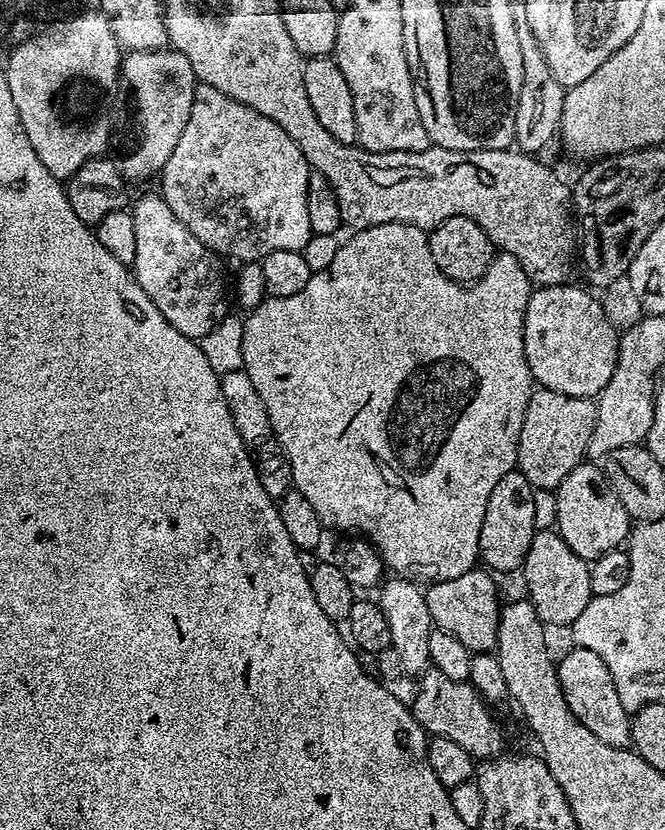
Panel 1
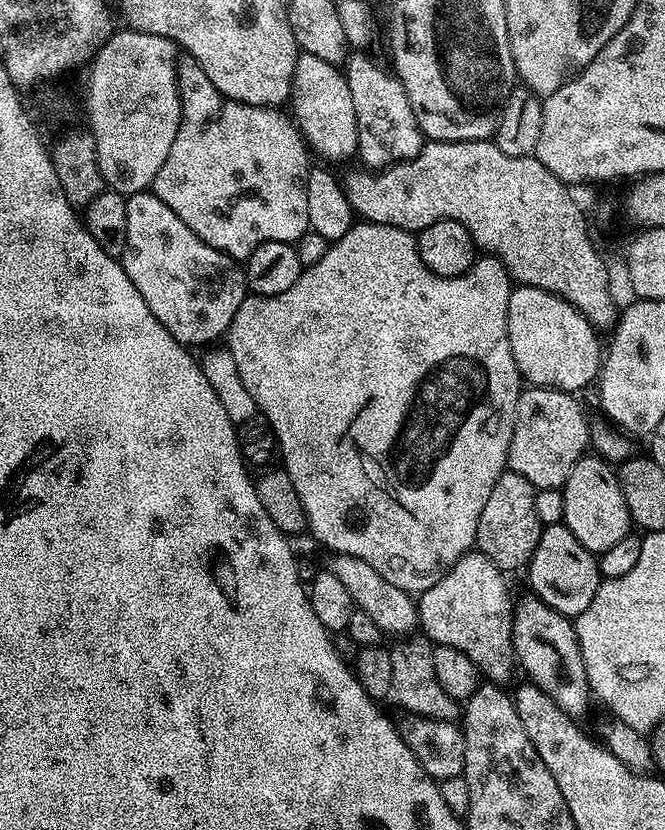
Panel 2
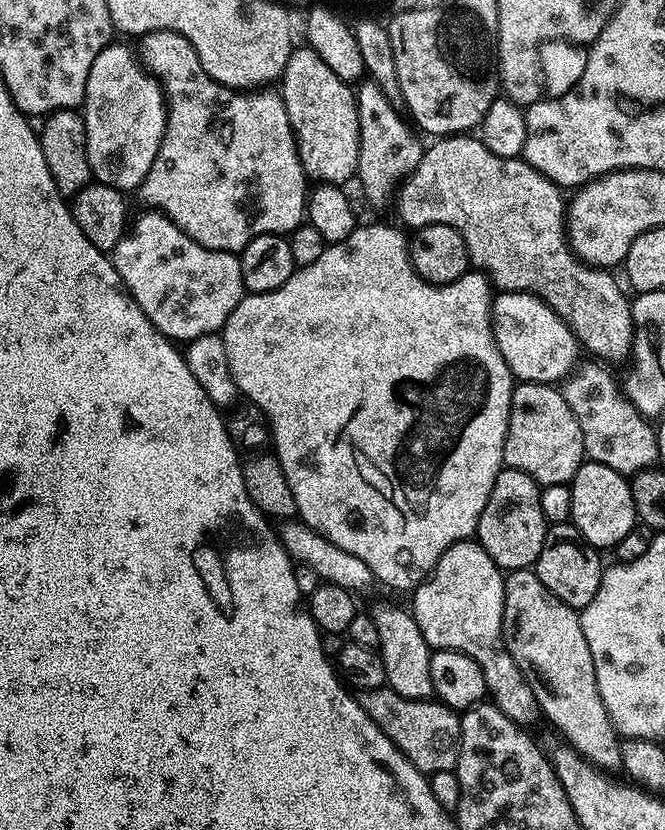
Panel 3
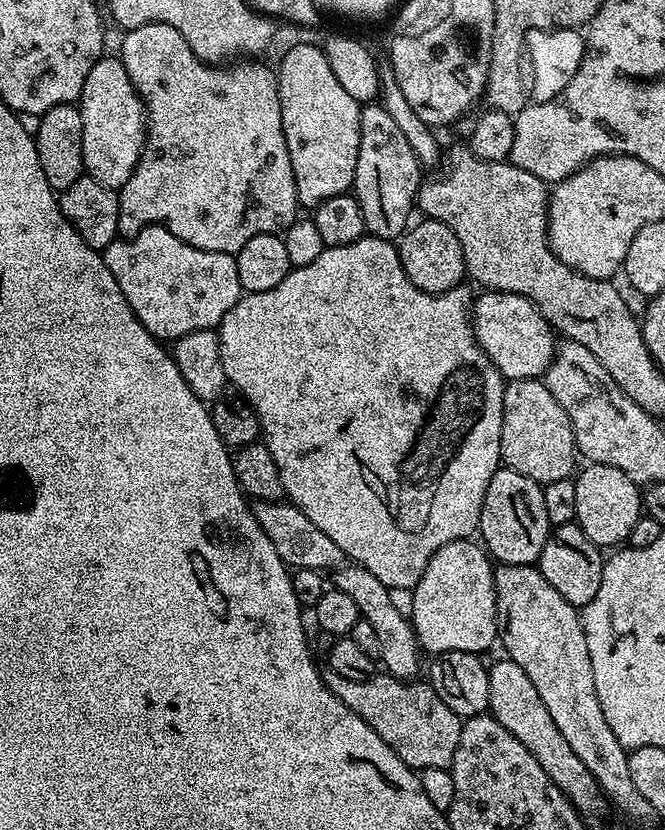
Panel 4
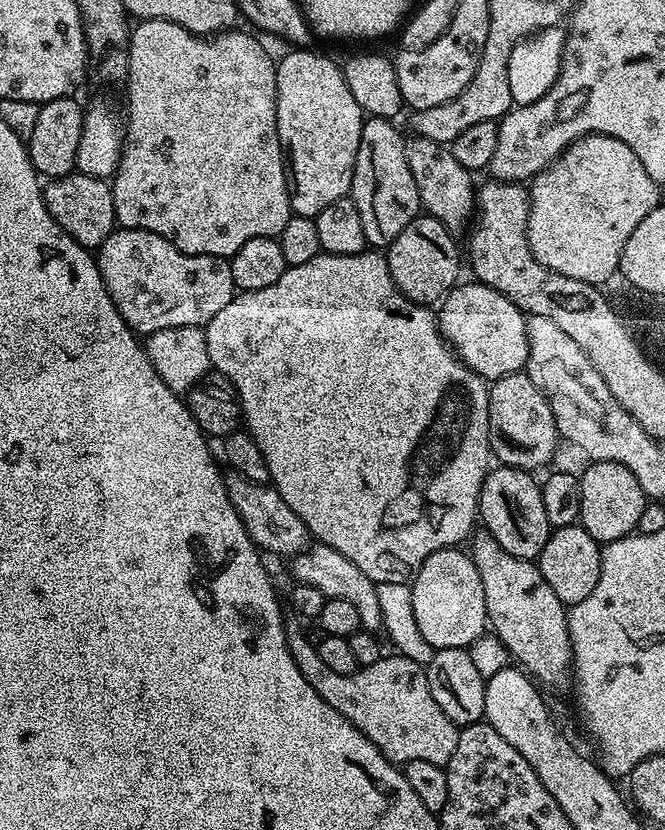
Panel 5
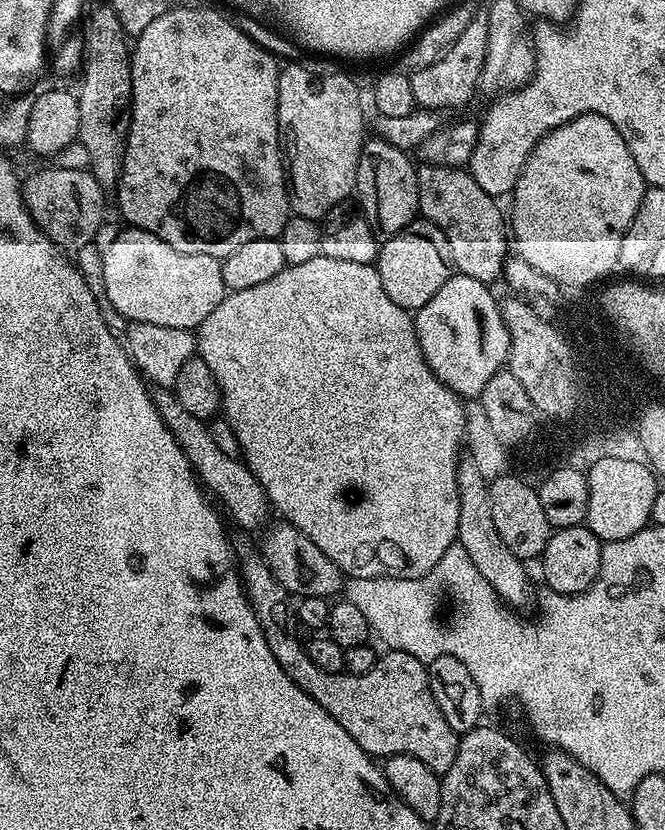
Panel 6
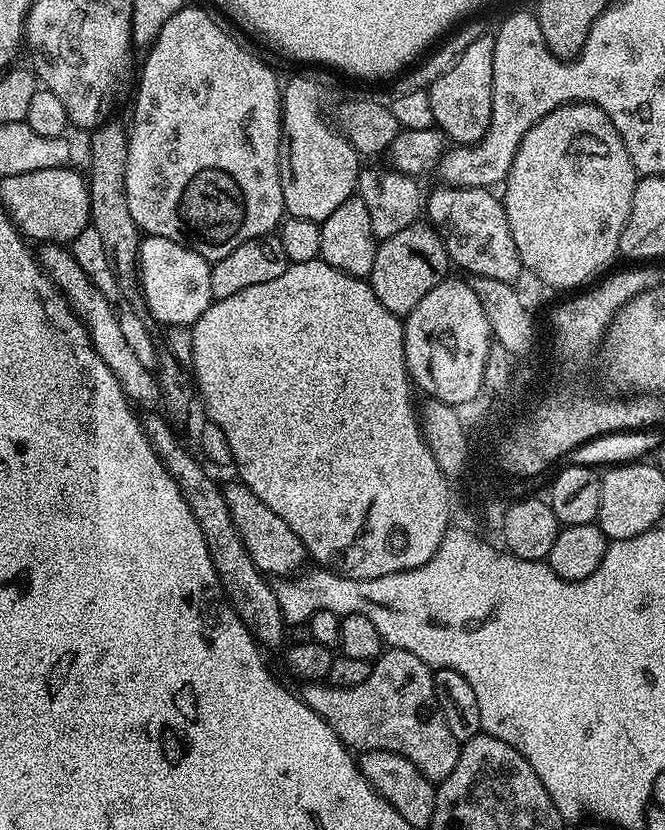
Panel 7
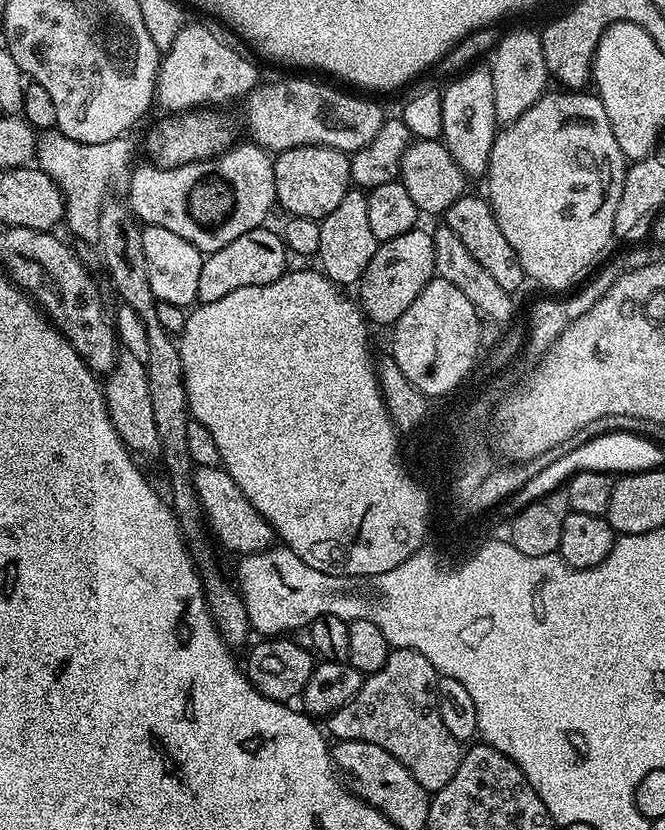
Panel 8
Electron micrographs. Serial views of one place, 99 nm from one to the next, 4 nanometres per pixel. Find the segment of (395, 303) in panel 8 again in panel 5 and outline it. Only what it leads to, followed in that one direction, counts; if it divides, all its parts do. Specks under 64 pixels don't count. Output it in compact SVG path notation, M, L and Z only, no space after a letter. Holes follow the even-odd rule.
M421 214L410 222L410 226L406 226L406 230L402 230L402 234L398 234L398 238L394 238L392 244L388 245L386 255L390 274L394 278L398 290L407 300L412 300L415 304L432 306L443 301L444 297L456 287L461 279L460 256L462 260L462 248L461 245L460 248L456 245L456 240L457 237L449 232L446 226L442 226L442 222L438 222L433 216Z

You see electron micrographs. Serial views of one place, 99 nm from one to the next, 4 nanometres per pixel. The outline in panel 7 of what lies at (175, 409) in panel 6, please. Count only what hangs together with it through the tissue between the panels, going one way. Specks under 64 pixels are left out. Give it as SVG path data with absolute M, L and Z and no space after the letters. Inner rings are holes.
M41 244L38 248L38 259L40 267L55 282L56 289L64 295L66 302L72 307L72 312L88 331L90 342L94 346L94 350L98 350L102 362L106 362L106 366L110 366L110 370L114 370L114 376L118 378L118 382L129 400L135 402L141 409L143 409L142 407L148 408L144 410L159 409L162 404L160 384L156 381L153 369L142 366L142 362L138 362L137 356L130 351L130 346L126 346L126 337L122 334L117 309L112 309L114 308L113 301L106 299L98 287L90 282L90 278L75 262L67 247L58 244Z

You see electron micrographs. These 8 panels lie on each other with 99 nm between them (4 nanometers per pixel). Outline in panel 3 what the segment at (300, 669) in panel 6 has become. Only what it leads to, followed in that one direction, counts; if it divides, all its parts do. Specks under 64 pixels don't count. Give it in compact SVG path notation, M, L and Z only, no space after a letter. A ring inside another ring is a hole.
M387 686L361 691L358 699L372 721L419 772L431 774L455 769L460 753L460 716L457 709L441 704L436 698L402 698Z

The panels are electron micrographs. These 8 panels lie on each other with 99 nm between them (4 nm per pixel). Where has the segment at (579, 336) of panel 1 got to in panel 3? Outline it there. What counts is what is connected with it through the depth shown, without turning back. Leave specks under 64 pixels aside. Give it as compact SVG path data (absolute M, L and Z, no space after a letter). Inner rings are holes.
M500 292L495 297L492 333L506 366L520 382L555 385L577 367L576 359L582 356L582 345L571 326L547 302L530 292Z

